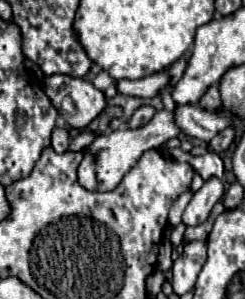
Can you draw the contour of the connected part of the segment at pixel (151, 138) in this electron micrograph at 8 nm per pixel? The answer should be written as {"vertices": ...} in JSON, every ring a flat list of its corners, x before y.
{"vertices":[[161,110,153,116,153,120,141,128,127,128,127,130,115,130,111,134,101,134,97,140,85,148,85,158,79,164,79,184,91,192,109,192,113,190,121,178,135,166,139,156,151,148,159,148,171,138,177,138,181,134,173,112]]}

